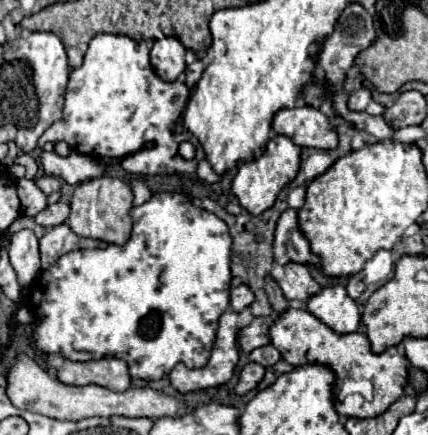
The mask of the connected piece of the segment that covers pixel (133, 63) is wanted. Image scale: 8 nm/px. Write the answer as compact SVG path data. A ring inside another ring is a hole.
M98 34L90 40L84 64L74 68L64 94L62 120L54 122L38 140L38 148L46 142L68 142L72 150L86 156L126 158L132 156L130 174L186 174L196 178L196 164L204 158L200 142L192 134L174 134L172 126L190 96L182 80L166 82L158 78L148 60L150 48L144 40L136 42L128 36ZM180 142L192 142L196 156L184 160L178 154Z

